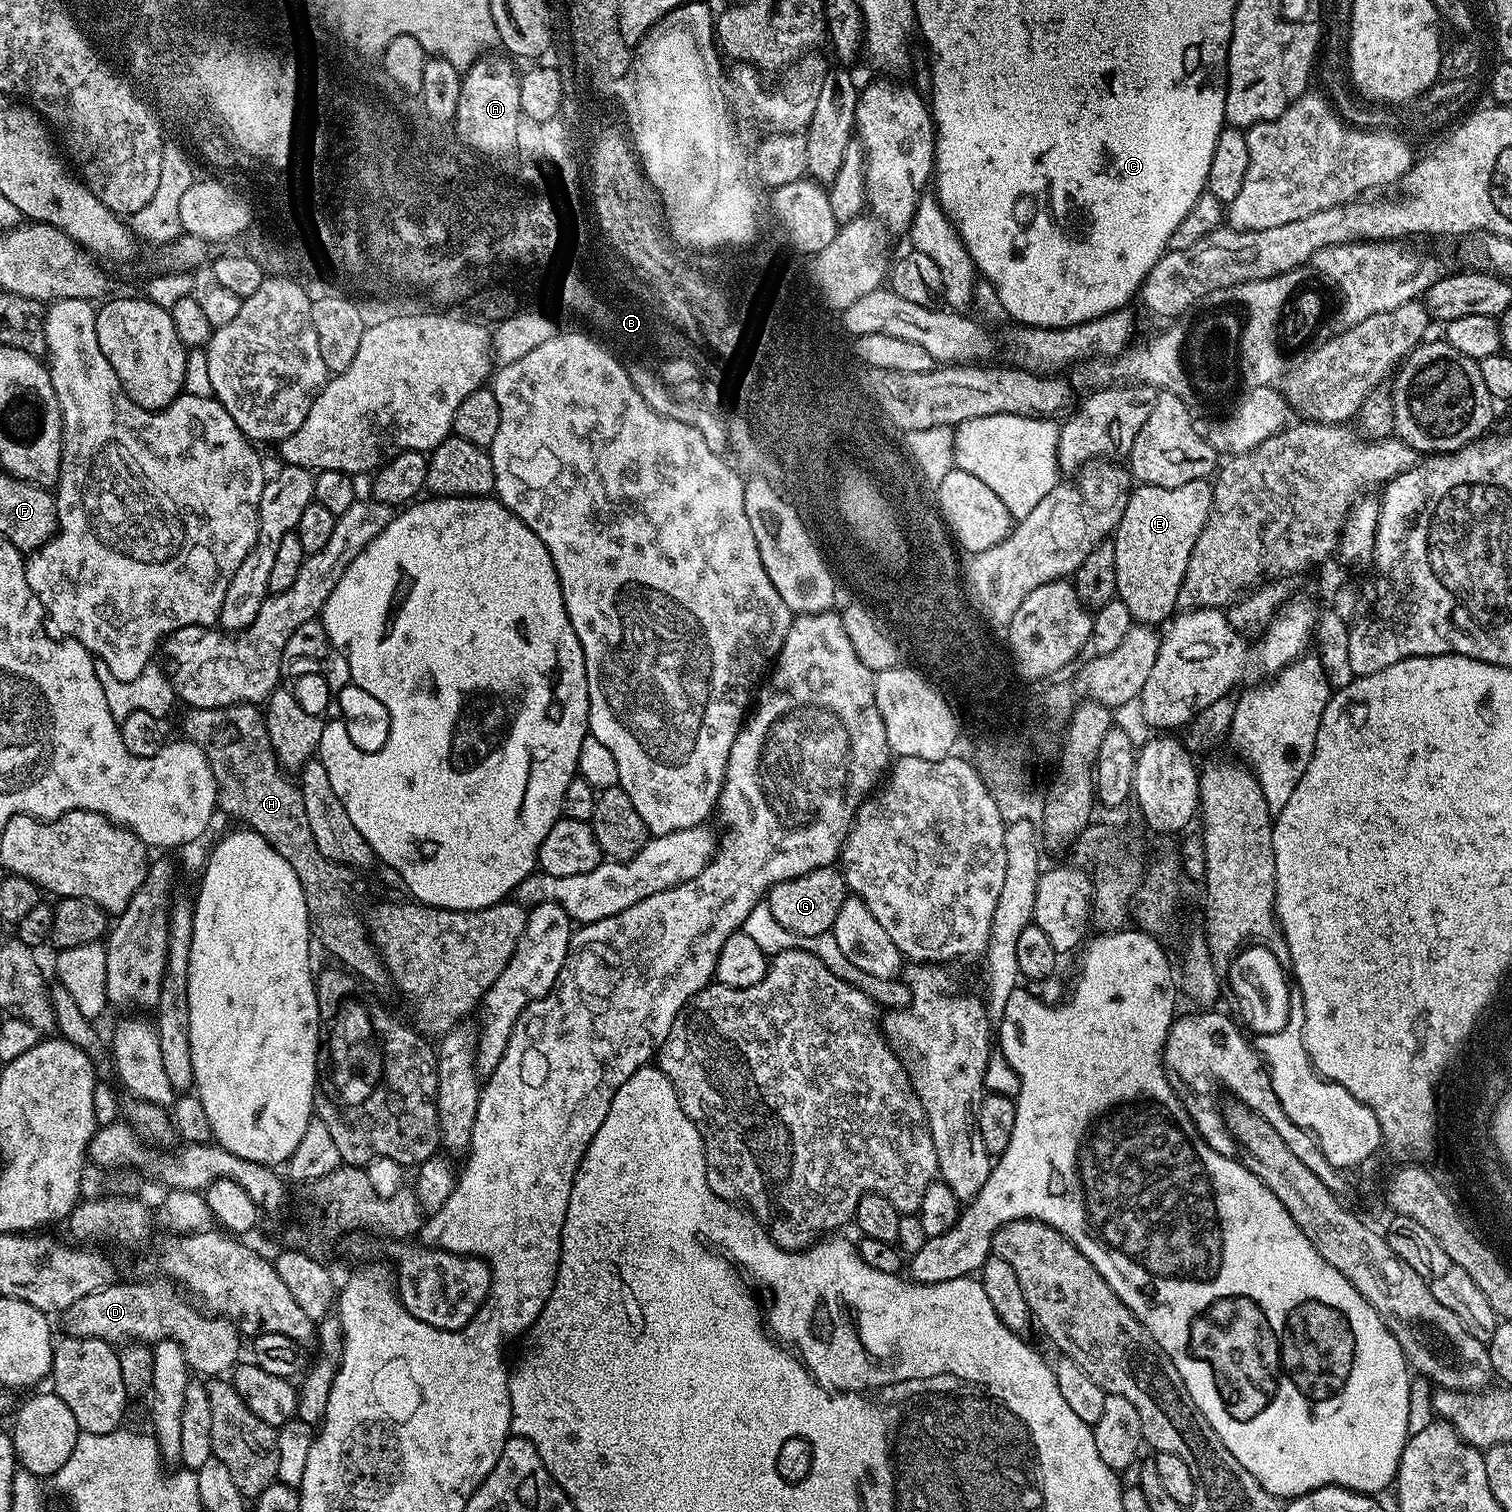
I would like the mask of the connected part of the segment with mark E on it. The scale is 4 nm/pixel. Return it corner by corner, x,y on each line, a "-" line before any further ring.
1207,479
1185,482
1183,486
1173,488
1136,484
1129,491
1126,510
1122,510
1122,518
1111,541
1116,567
1116,594
1119,600
1126,602
1126,610
1130,610
1136,624
1160,626
1177,611
1178,590
1182,586
1182,578
1186,578
1190,554
1194,550
1194,542
1198,542
1198,534
1202,534
1208,525
1211,509
1212,484

